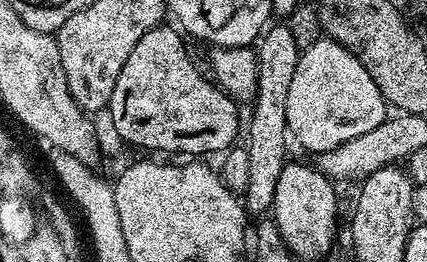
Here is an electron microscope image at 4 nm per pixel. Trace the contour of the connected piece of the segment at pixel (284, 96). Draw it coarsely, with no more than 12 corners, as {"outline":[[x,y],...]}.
{"outline":[[284,23],[260,37],[245,206],[273,207],[289,145],[300,48]]}

